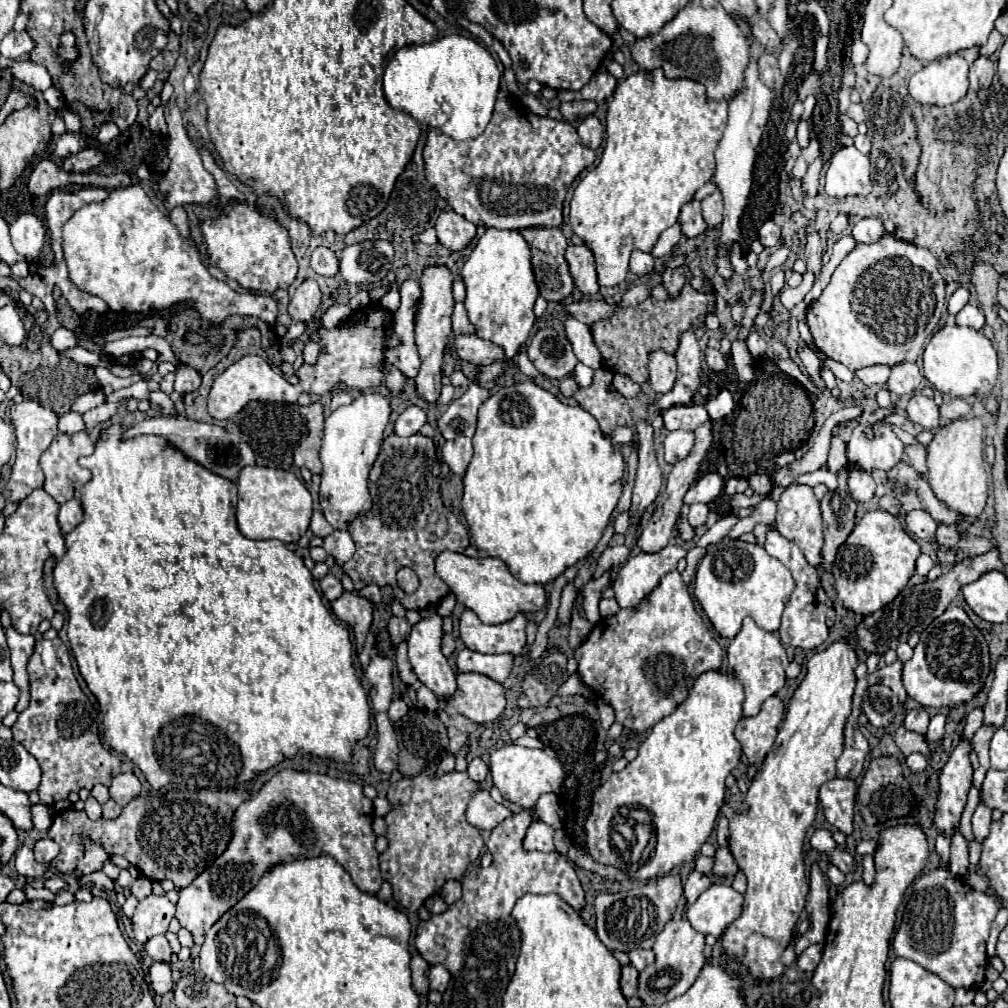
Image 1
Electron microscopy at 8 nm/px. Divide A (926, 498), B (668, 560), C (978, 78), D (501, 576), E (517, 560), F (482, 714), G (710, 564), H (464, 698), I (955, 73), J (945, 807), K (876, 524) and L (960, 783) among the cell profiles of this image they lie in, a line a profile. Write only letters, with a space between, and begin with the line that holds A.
A
B
C
D
E
F H
G
I
J L
K

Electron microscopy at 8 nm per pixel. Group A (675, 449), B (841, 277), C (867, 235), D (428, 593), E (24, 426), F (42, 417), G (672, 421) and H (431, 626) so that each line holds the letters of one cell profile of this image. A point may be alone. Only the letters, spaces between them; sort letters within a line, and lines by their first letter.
A
B
C
D
E F
G
H

